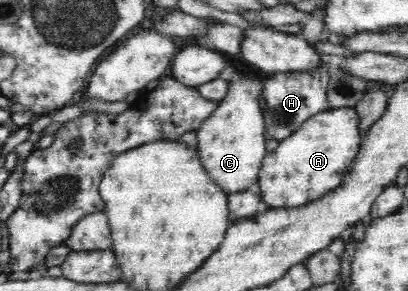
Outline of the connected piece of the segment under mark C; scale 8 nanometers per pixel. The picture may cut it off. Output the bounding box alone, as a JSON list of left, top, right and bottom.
[196,73,267,195]

